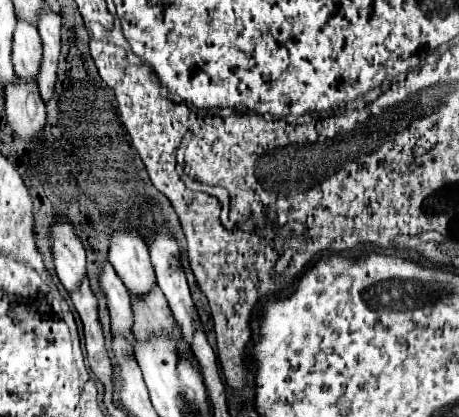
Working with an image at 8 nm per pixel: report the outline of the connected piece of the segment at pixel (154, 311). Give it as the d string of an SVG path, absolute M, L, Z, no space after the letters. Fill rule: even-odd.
M155 285L147 295L143 297L131 297L131 309L133 309L133 335L137 339L149 337L153 333L169 333L171 331L171 315L167 307L167 299L163 297L163 291Z

